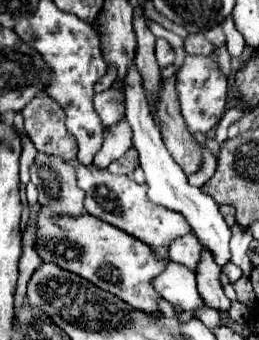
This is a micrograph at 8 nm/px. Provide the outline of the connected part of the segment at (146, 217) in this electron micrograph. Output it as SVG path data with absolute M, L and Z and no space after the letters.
M78 165L76 173L78 173L78 185L86 193L86 199L84 199L86 213L90 213L90 215L126 231L128 235L140 239L142 243L150 245L156 253L162 253L162 255L158 255L162 261L168 261L168 245L172 243L172 239L178 239L178 237L190 233L190 227L188 227L186 219L182 219L182 215L178 215L158 203L152 203L148 199L146 183L138 185L134 179L130 179L126 175L112 175L106 169L92 171L84 165Z

